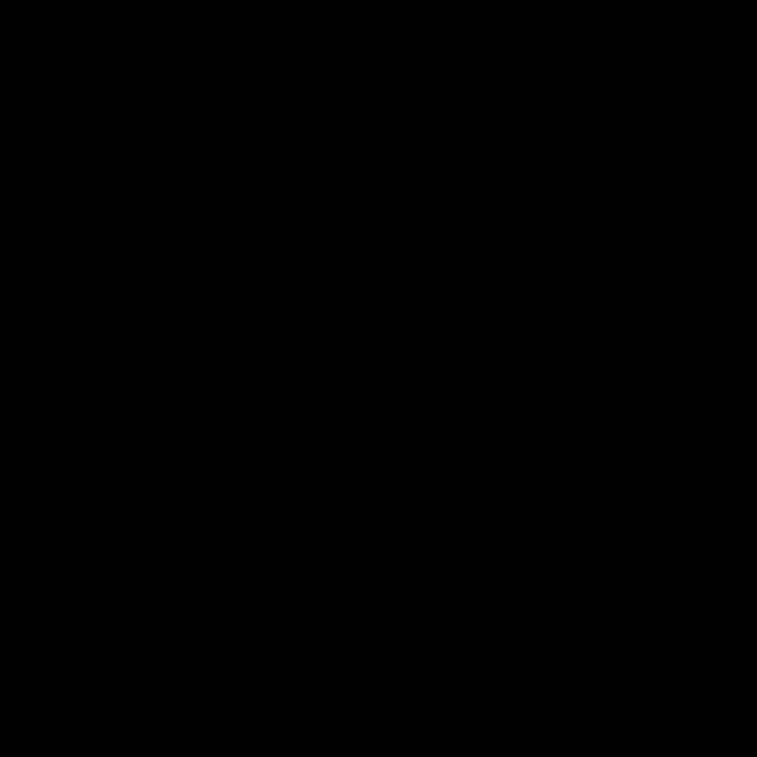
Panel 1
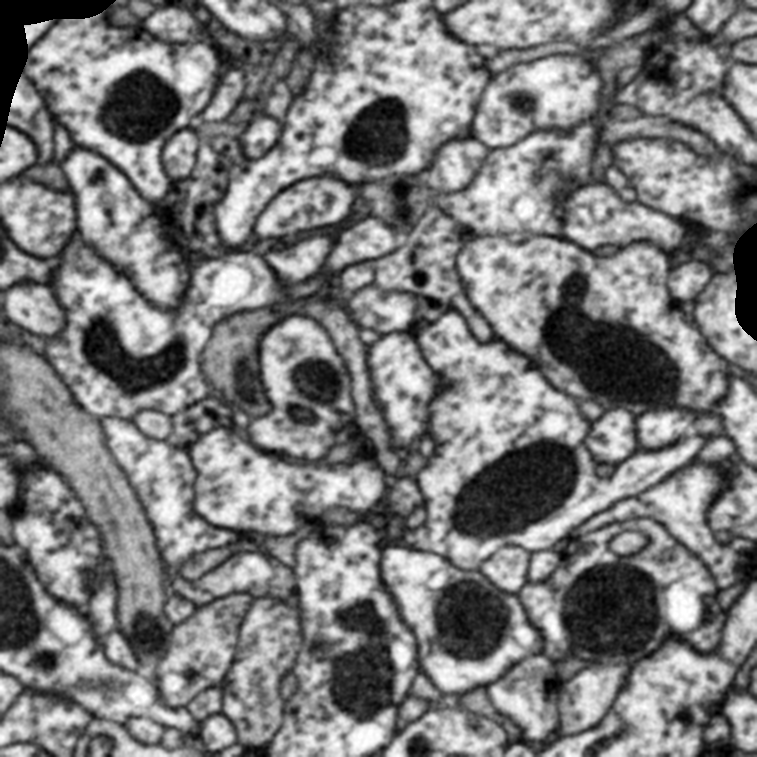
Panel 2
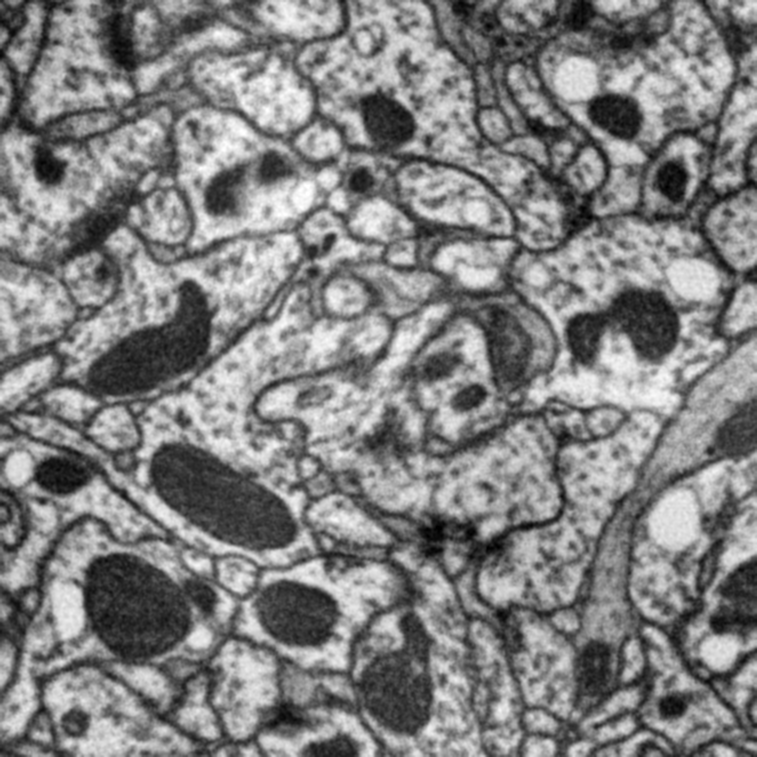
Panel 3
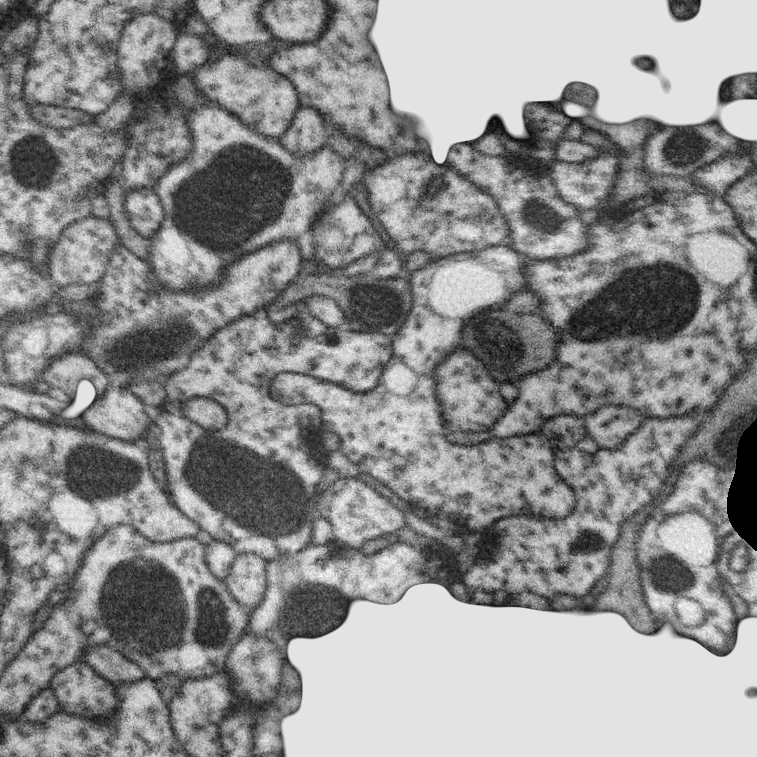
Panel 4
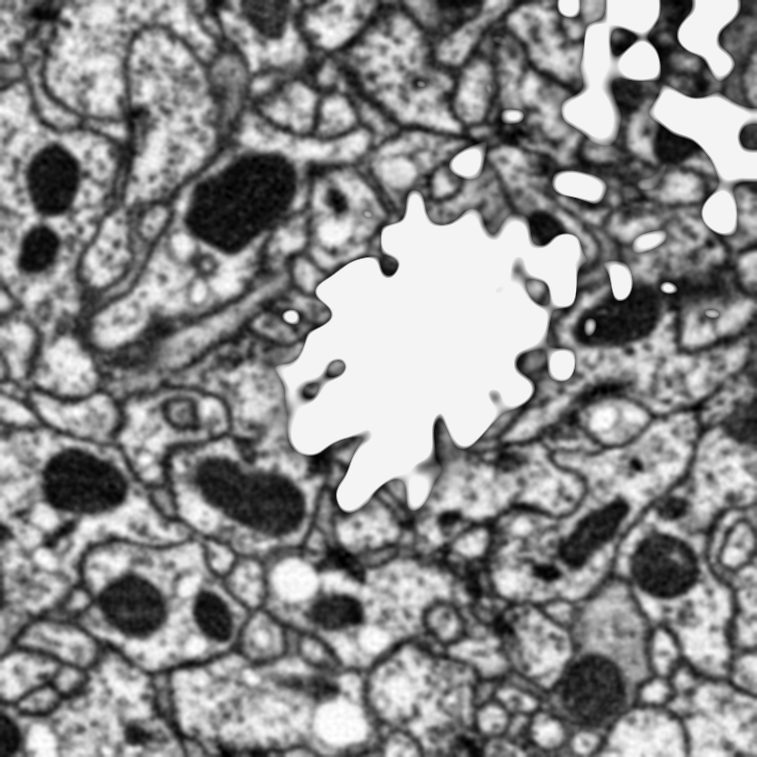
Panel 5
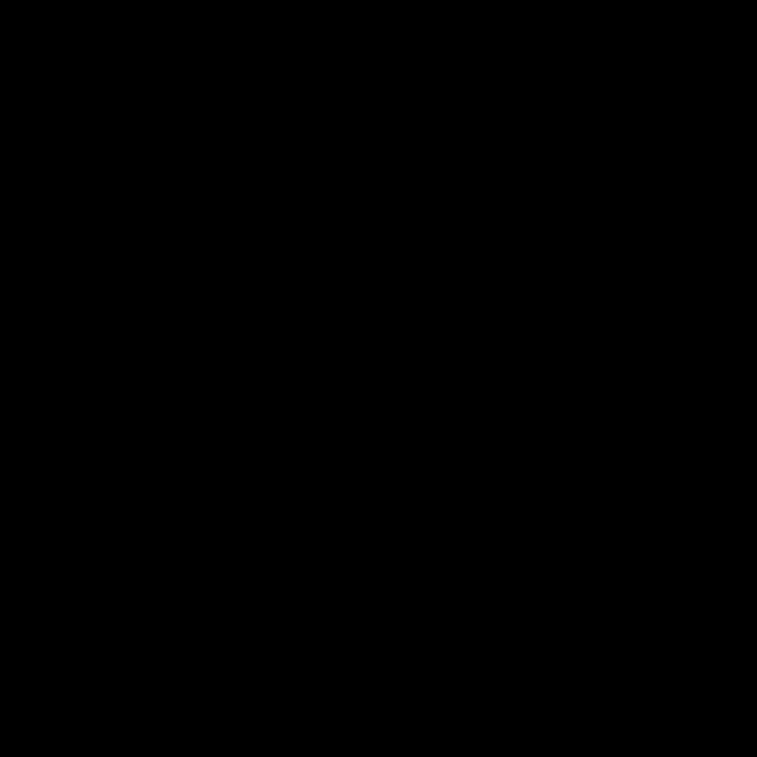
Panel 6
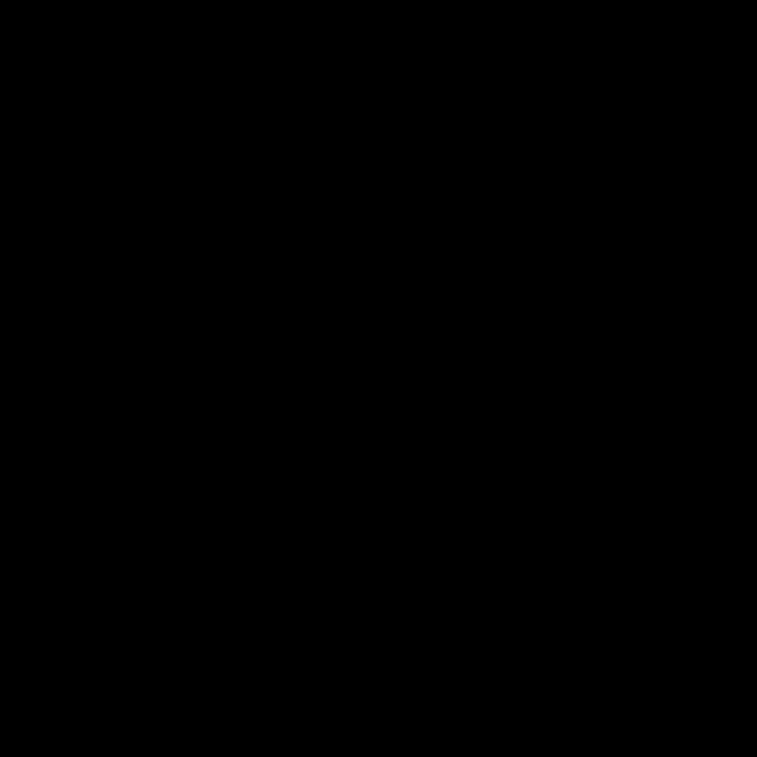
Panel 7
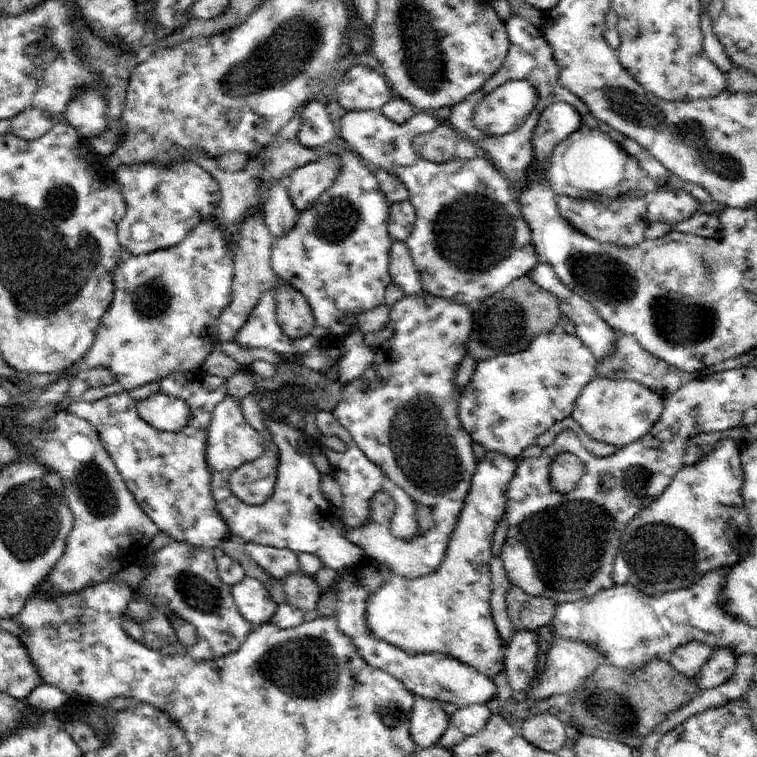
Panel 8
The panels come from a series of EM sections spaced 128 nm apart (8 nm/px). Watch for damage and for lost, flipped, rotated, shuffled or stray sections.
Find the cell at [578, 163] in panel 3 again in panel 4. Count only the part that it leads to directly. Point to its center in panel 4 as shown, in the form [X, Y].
[586, 184]

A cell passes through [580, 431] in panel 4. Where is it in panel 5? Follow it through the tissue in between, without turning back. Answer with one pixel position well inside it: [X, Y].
[568, 435]

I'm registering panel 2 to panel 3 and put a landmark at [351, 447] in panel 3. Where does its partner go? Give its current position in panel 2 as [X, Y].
[391, 435]

